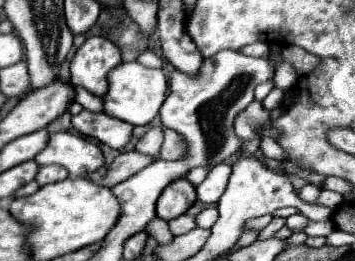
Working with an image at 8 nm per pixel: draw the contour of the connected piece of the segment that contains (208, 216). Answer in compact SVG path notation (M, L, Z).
M207 207L203 209L199 215L197 215L197 227L205 227L205 229L211 229L213 223L219 219L219 213L217 213L217 207Z

